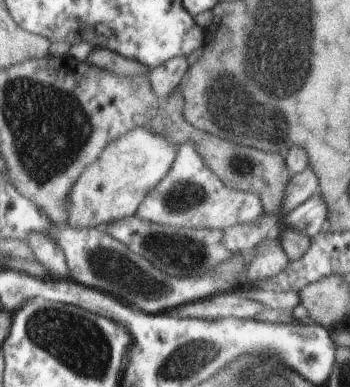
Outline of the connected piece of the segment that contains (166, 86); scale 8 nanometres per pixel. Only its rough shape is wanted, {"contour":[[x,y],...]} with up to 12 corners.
{"contour":[[180,56],[150,77],[156,94],[168,99],[183,83],[191,68]]}

